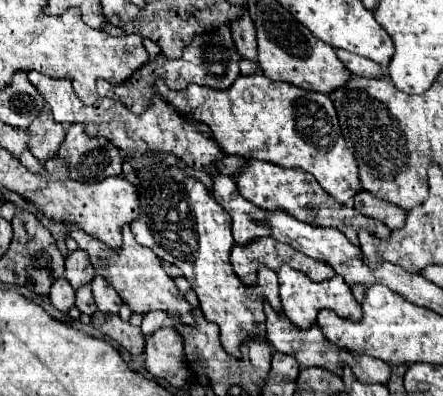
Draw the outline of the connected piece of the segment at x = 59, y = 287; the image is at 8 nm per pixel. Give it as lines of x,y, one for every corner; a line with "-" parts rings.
57,279
57,281
51,285
49,299
51,299
51,303
53,303
53,307
55,307
57,311
67,313
67,311
73,307
75,291
73,291
73,287
69,285
67,279

